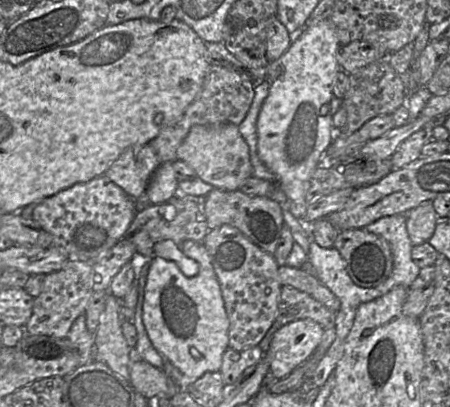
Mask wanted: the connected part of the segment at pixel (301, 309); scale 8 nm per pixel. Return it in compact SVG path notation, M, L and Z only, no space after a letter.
M282 286L281 294L278 302L278 314L274 322L279 323L279 328L290 322L309 318L320 324L325 330L335 329L336 326L336 313L329 310L323 304L315 300L309 294L300 291L290 286Z

